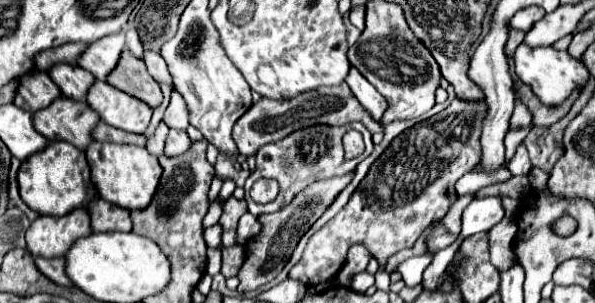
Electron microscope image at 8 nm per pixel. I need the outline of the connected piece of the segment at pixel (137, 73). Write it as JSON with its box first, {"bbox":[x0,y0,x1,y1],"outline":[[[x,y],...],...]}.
{"bbox":[106,49,164,109],"outline":[[[128,49],[122,51],[122,57],[120,57],[118,65],[108,75],[106,81],[110,85],[114,85],[116,89],[120,89],[120,91],[148,103],[152,109],[156,109],[164,99],[162,89],[154,81],[154,77],[148,73],[144,59],[134,57]]]}

